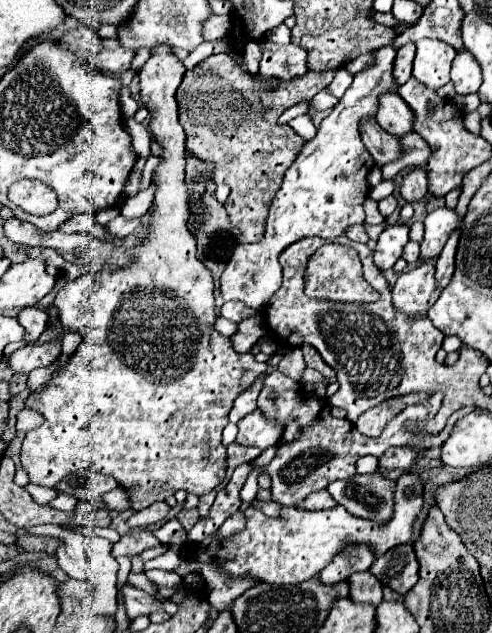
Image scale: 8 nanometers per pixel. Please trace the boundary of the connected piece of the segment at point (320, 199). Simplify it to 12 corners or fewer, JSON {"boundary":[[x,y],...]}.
{"boundary":[[377,49],[289,165],[263,239],[239,243],[221,297],[263,309],[303,237],[365,221],[375,162],[361,117],[397,91]]}

